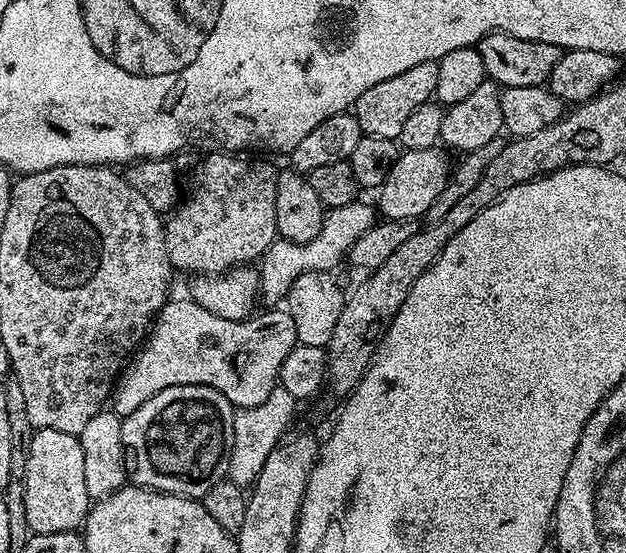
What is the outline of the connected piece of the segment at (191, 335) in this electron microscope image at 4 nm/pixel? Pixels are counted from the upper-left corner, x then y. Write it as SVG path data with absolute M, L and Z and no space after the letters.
M190 297L171 298L156 315L145 340L117 378L110 396L111 410L123 419L162 389L188 384L204 384L218 389L238 409L260 405L278 385L282 364L299 344L292 315L282 307L274 307L268 311L270 312L257 312L245 320L236 322L210 313Z

